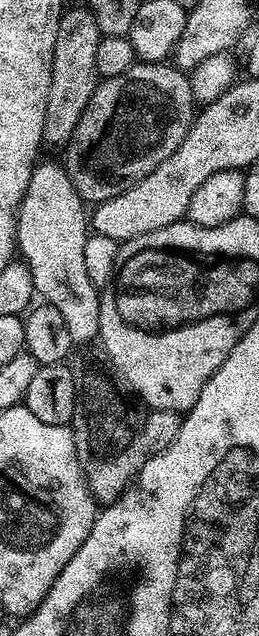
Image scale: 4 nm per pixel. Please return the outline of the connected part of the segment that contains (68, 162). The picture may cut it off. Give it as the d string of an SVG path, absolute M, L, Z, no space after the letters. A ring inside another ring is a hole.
M137 62L122 74L101 79L86 110L82 110L78 118L78 126L74 126L68 143L62 149L62 167L80 199L89 205L98 205L133 188L139 180L146 178L146 174L150 174L150 170L166 162L166 158L182 146L182 138L186 138L190 130L194 119L192 107L194 101L189 73L172 62Z

